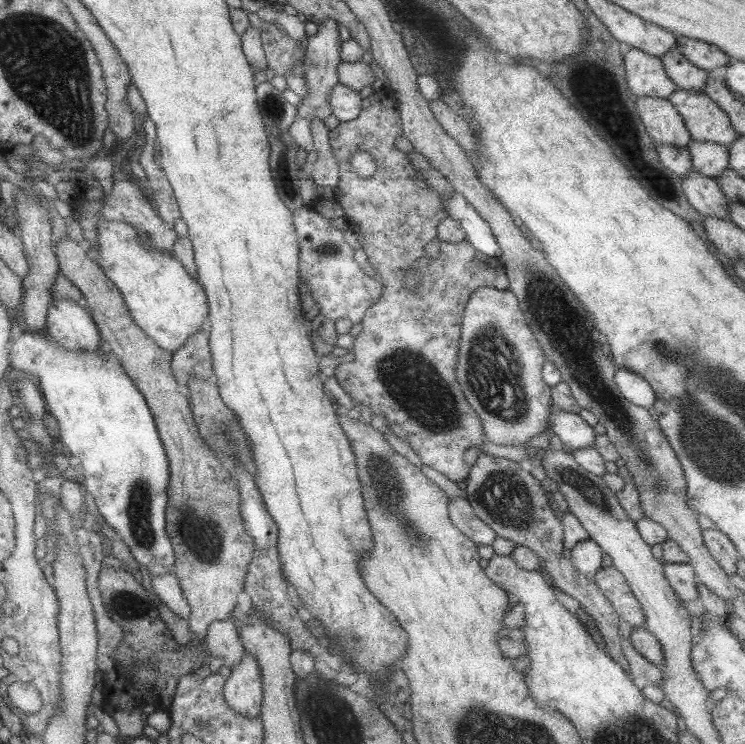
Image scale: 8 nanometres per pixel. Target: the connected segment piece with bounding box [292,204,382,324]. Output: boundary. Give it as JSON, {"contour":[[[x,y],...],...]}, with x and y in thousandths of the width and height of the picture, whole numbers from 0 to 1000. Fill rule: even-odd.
{"contour":[[[421,274],[392,284],[393,304],[401,329],[401,382],[409,380],[427,406],[428,421],[448,433],[463,427],[482,434],[490,419],[511,398],[513,384],[494,372],[474,348],[474,335],[463,327],[460,310],[446,305],[443,296],[421,282]]]}

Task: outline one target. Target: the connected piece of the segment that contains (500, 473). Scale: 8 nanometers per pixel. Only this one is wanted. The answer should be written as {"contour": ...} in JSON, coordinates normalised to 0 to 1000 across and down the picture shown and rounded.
{"contour":[[[644,608],[631,626],[624,644],[626,671],[635,691],[639,691],[666,720],[681,723],[691,733],[710,737],[728,755],[726,769],[734,776],[742,790],[749,790],[760,800],[766,801],[780,812],[780,817],[792,827],[799,844],[812,864],[813,878],[836,901],[844,898],[832,870],[832,853],[828,848],[828,824],[821,812],[812,804],[797,785],[797,780],[780,772],[769,763],[764,751],[753,745],[757,737],[754,730],[754,704],[742,691],[742,677],[734,661],[725,655],[710,634],[701,632],[695,622],[678,616],[662,616]]]}

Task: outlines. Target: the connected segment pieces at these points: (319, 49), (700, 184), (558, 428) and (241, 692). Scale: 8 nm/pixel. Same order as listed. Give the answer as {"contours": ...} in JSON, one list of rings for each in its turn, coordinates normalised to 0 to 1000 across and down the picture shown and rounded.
{"contours":[[[[440,24],[431,32],[426,34],[426,42],[413,54],[408,56],[408,74],[403,83],[403,97],[409,106],[413,122],[408,130],[404,130],[401,142],[399,142],[399,159],[427,159],[434,161],[442,153],[446,153],[440,132],[443,130],[447,116],[454,112],[452,90],[458,82],[456,77],[456,59],[454,36],[455,30]]],[[[922,230],[913,238],[922,272],[944,290],[977,293],[977,267],[954,238],[936,230]]],[[[740,547],[734,575],[742,581],[762,606],[795,601],[797,590],[795,574],[776,556]]],[[[329,875],[301,913],[302,944],[321,961],[333,966],[348,964],[352,940],[352,909],[345,888]]]]}

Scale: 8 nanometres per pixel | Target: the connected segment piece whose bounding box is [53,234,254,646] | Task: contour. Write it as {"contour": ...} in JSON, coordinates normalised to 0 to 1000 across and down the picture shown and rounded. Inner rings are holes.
{"contour":[[[85,316],[72,328],[72,343],[79,359],[78,366],[94,376],[114,402],[115,414],[122,419],[122,427],[129,437],[144,473],[160,484],[165,500],[181,516],[185,527],[193,532],[195,540],[208,565],[212,587],[221,603],[227,625],[227,648],[224,649],[224,680],[221,681],[221,710],[230,727],[235,753],[235,774],[239,777],[243,796],[254,810],[254,847],[258,849],[258,863],[272,868],[277,844],[287,833],[310,831],[310,821],[321,808],[325,808],[328,777],[334,754],[341,741],[340,724],[329,715],[326,698],[321,688],[322,664],[313,638],[298,626],[290,609],[282,605],[266,582],[255,543],[243,531],[239,515],[232,507],[228,484],[230,474],[216,472],[204,456],[189,445],[173,425],[164,395],[141,371],[137,360],[125,345],[119,344],[117,333],[101,323]]]}

